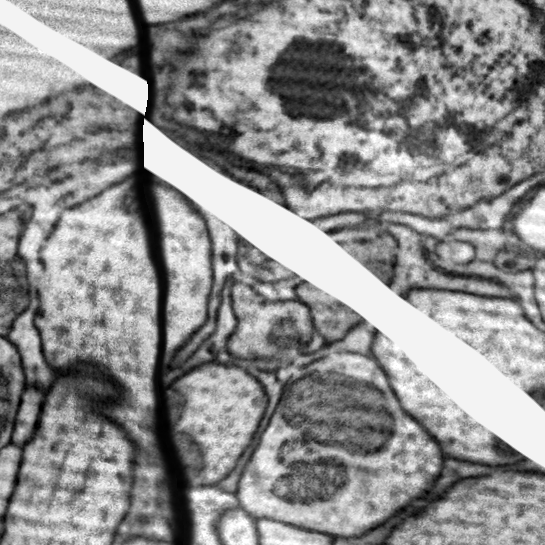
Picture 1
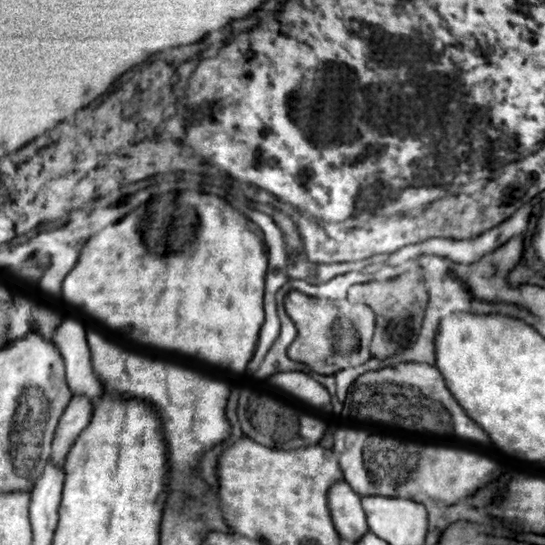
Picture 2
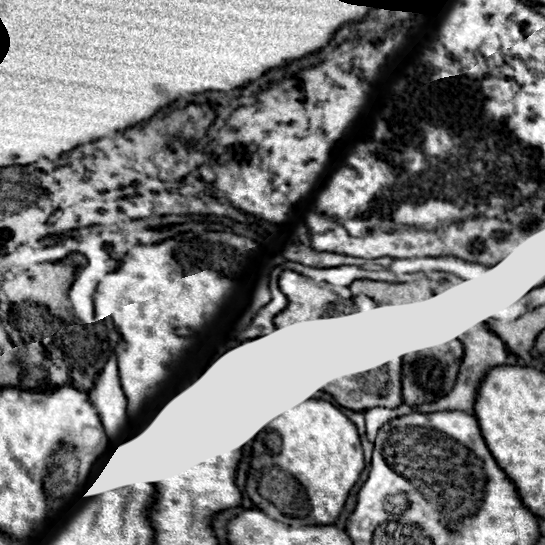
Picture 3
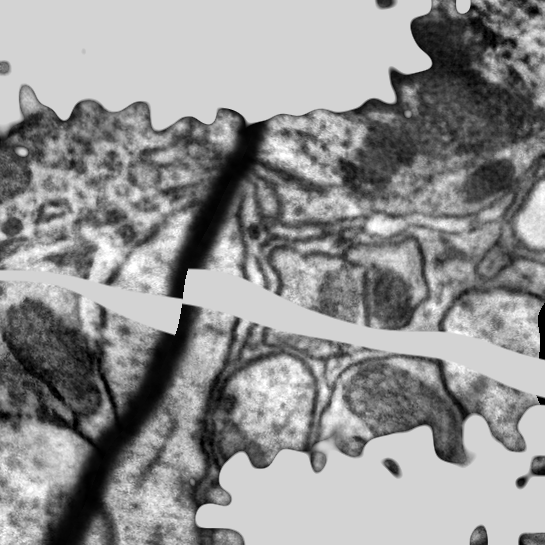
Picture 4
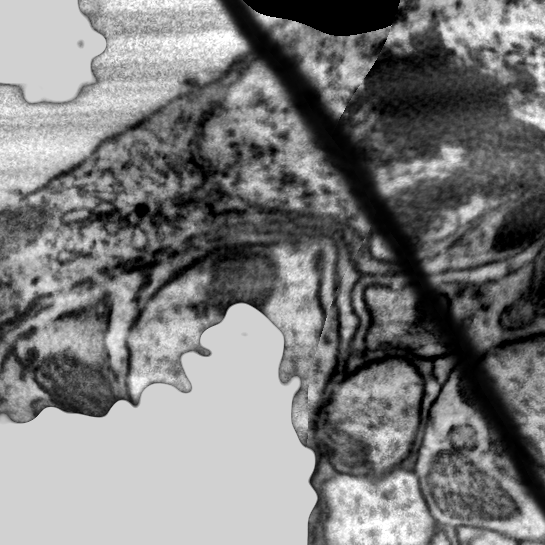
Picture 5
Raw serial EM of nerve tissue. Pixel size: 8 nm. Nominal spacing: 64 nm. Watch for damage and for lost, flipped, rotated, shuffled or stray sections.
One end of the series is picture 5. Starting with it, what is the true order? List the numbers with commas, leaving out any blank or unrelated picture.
5, 4, 3, 2, 1

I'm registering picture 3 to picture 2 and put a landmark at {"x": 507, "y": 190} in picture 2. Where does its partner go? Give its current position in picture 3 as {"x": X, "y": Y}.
{"x": 524, "y": 217}

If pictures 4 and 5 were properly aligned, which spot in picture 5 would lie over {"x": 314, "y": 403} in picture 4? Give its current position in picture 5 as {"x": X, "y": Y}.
{"x": 420, "y": 397}

